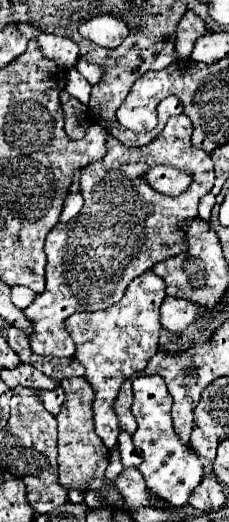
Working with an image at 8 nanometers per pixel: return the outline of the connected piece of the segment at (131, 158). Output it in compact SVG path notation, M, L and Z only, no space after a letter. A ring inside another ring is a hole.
M185 114L171 116L165 124L163 132L147 146L141 148L127 148L119 140L113 140L113 136L107 136L107 156L87 164L81 168L81 194L83 194L83 208L81 212L67 224L59 224L53 228L45 240L45 254L47 254L47 288L43 294L35 298L31 306L25 308L27 318L33 322L35 334L31 338L31 350L35 354L43 356L57 356L57 358L71 358L75 354L75 344L65 332L65 320L75 312L93 312L103 310L119 302L125 294L125 288L129 282L137 276L141 276L145 270L149 270L155 262L161 262L173 254L179 254L185 250L185 240L181 232L181 222L191 220L197 216L197 202L201 196L209 194L213 188L213 162L207 152L197 150L191 144L191 120ZM155 166L173 166L177 170L189 170L193 174L193 184L177 196L161 196L161 192L153 192L149 188L143 174L149 168Z

